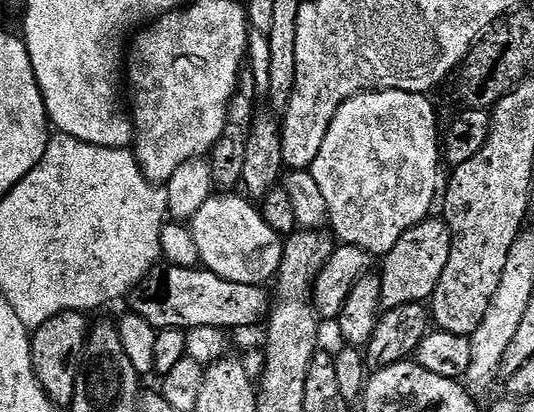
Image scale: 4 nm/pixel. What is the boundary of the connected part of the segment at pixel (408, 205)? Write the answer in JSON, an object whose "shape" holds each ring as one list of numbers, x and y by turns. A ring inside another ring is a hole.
{"shape":[[395,88,389,90,371,90,369,92,359,92,357,96,344,101,340,106,340,110,336,110,336,118,332,118,332,126,328,126,328,134,324,134,324,146,320,146,320,154,316,154,316,162,312,162,312,166,308,170,312,174,312,178,316,178,320,191,324,193,329,227,332,229,333,235,341,243,363,248,363,250,373,254,375,257,382,258,385,257,387,252,394,249,398,239,409,228,416,226,431,215,430,207,434,204,434,195,437,192,439,195,440,192,440,184,438,188,440,124,438,128,438,116,434,113,434,104,429,100,430,98,429,95,421,92,401,92]]}

